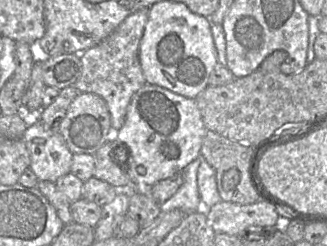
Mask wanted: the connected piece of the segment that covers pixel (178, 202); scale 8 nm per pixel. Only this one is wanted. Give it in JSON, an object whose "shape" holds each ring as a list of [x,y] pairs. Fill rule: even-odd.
{"shape":[[[200,155],[180,172],[183,182],[172,197],[159,204],[161,211],[178,209],[185,215],[193,212],[200,213],[201,200],[197,186],[197,169],[202,158],[203,156]]]}

